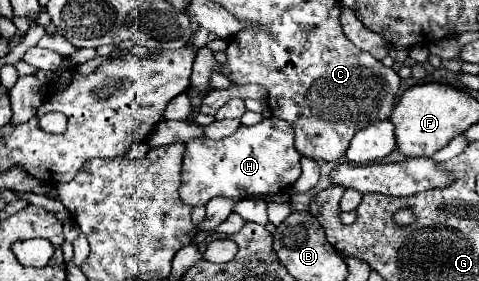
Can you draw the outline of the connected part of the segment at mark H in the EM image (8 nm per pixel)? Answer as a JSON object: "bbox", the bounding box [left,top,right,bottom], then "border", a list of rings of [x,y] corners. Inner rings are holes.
{"bbox":[181,118,301,206],"border":[[[279,118],[261,120],[255,126],[239,126],[223,140],[195,138],[187,142],[183,156],[181,200],[189,206],[205,206],[215,196],[251,196],[275,194],[297,182],[301,174],[301,154],[293,146],[293,130]]]}

